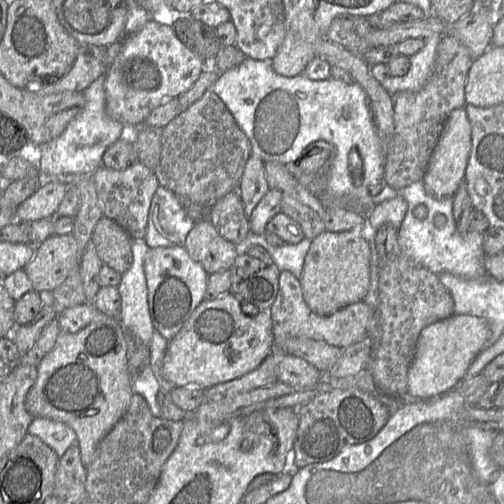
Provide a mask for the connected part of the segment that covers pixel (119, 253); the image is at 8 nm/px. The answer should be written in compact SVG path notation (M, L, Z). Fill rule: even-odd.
M102 217L94 227L91 241L103 265L119 274L125 273L132 263L132 243L129 233L115 221Z

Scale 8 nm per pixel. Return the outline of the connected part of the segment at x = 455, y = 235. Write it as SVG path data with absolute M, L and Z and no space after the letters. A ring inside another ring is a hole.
M417 181L400 190L386 184L376 196L372 196L375 205L401 195L407 202L407 211L398 229L398 243L405 255L424 266L431 272L440 275L449 272L463 279L479 279L487 276L484 266L486 254L483 248L483 233L469 231L460 234L453 218L454 196L436 198L429 195L423 181ZM423 205L427 208L425 219L415 216L415 209Z

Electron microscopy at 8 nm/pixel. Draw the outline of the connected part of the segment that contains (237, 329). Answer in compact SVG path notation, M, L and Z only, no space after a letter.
M228 292L214 300L203 300L179 332L168 342L162 364L163 378L175 387L195 386L208 389L228 382L257 368L274 348L273 323L268 310L253 315L242 312L242 300Z

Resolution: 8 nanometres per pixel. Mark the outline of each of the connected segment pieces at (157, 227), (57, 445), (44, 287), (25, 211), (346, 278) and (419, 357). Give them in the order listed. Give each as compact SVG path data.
M159 186L152 197L144 240L149 249L183 246L194 224L178 198Z
M34 418L28 434L38 436L61 458L67 449L77 443L77 434L68 425L48 418Z
M72 234L52 235L35 247L33 258L24 267L24 270L33 285L33 290L48 294L61 285L65 279L77 268L83 252Z
M50 181L41 184L29 198L16 208L16 221L29 223L56 216L57 209L67 189L67 185L60 181Z
M366 229L323 232L311 241L300 277L303 297L310 310L329 316L340 309L364 301L370 287L371 246Z
M454 314L422 329L408 371L407 396L430 399L456 388L490 336L489 322L485 318L472 315Z

